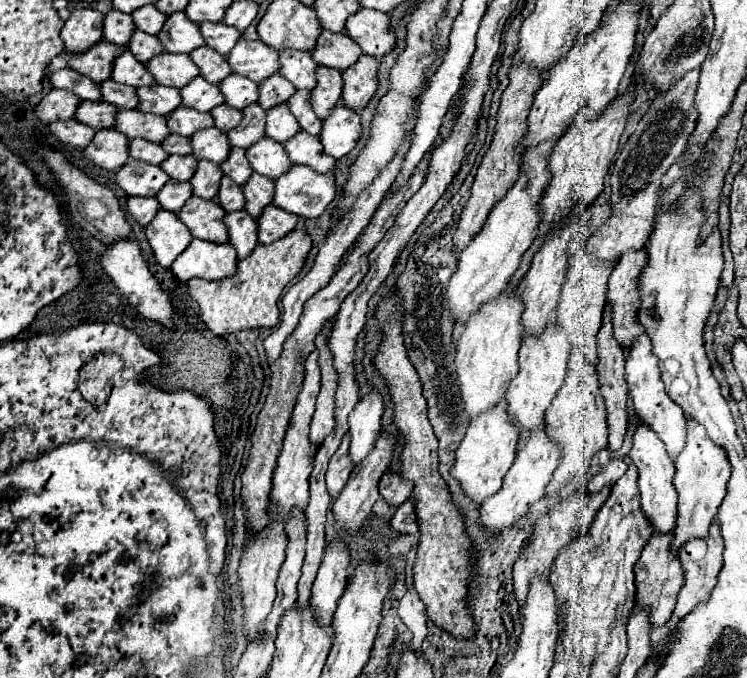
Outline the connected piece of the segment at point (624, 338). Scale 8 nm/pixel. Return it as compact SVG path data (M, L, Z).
M644 248L628 252L626 256L622 256L622 260L618 260L608 278L606 302L612 312L614 338L624 350L628 350L634 344L634 340L644 332L644 328L634 318L634 312L638 310L640 304L636 294L636 284L644 264L646 264Z

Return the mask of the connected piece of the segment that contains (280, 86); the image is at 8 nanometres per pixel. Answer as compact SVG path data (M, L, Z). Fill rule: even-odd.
M274 74L266 80L262 80L262 84L258 84L258 92L260 92L258 104L264 110L268 110L280 102L286 102L296 92L296 88L286 78L282 78L280 74Z

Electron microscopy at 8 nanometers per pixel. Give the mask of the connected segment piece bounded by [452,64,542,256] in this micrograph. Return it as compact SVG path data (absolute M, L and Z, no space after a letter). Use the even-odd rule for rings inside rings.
M516 64L510 70L510 84L506 86L506 90L502 92L500 98L500 108L496 114L496 128L494 128L494 140L488 148L488 152L484 154L480 168L476 172L474 184L472 184L472 194L460 214L460 222L456 226L454 232L454 254L460 256L460 252L470 244L470 240L482 230L482 226L488 220L488 214L492 212L492 208L508 194L508 190L512 188L512 184L518 180L520 176L520 164L516 156L516 144L522 140L522 136L526 134L526 118L534 100L536 90L540 88L540 76L538 72L534 72L532 68L526 68L524 64Z

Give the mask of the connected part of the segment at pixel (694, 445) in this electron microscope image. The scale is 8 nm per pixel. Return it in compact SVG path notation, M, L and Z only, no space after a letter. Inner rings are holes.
M688 420L688 438L686 448L678 456L676 464L676 476L674 486L678 492L678 518L674 528L674 538L670 542L670 552L678 556L680 546L690 538L704 538L716 518L716 510L722 504L726 496L726 484L730 478L730 462L726 458L726 452L718 448L706 434L706 430Z

